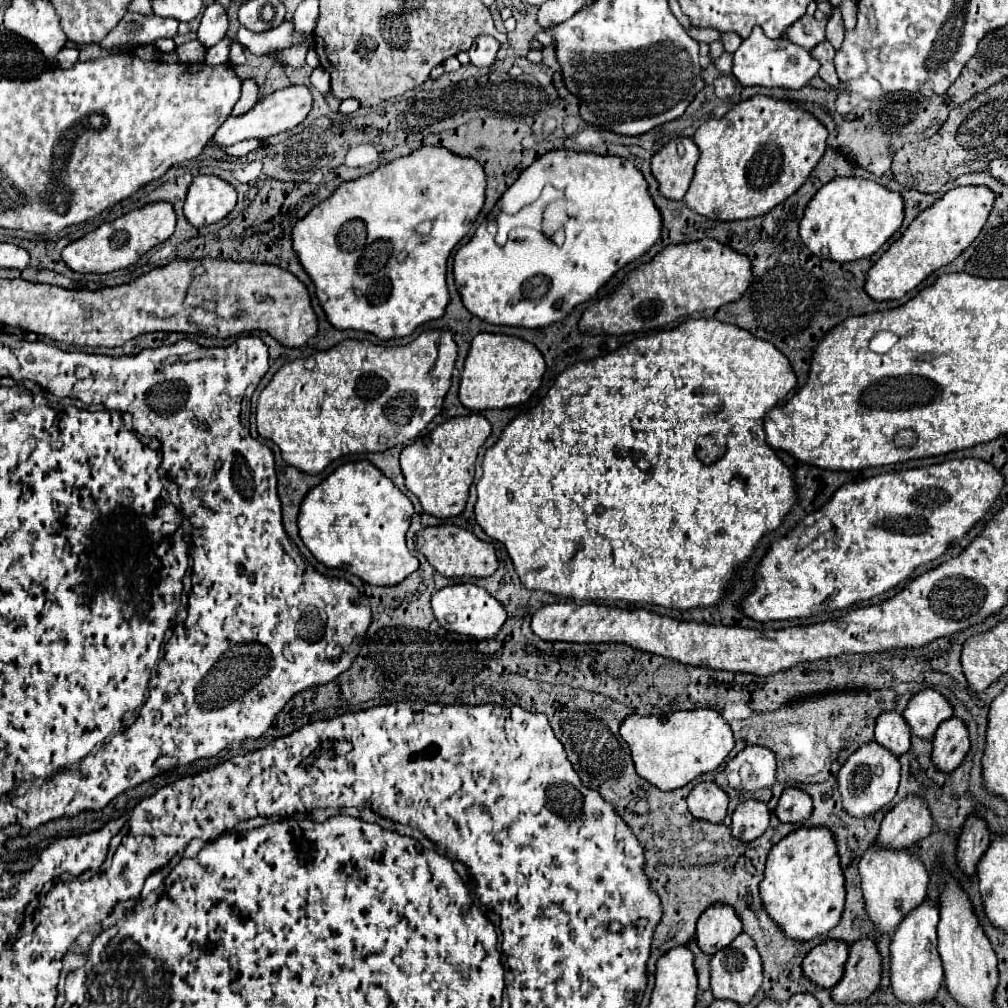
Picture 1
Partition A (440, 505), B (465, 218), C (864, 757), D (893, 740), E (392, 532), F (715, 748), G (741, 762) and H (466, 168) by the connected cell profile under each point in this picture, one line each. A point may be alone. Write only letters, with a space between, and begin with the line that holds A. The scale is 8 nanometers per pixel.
A
B H
C
D
E
F
G

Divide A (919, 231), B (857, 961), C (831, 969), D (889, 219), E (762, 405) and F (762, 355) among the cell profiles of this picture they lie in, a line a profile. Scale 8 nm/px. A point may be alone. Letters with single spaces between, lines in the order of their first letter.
A
B
C
D
E F

